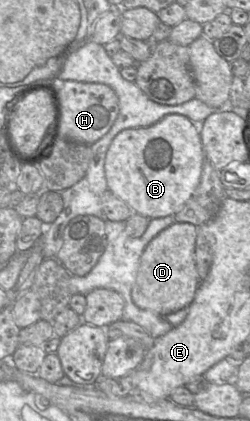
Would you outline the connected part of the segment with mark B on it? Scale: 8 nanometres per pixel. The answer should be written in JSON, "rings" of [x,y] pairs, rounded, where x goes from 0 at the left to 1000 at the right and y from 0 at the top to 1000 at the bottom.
{"rings":[[[692,268],[628,292],[564,304],[508,304],[448,333],[420,373],[416,406],[432,451],[492,475],[532,501],[588,518],[696,511],[788,447],[820,366],[800,318],[744,276]]]}

